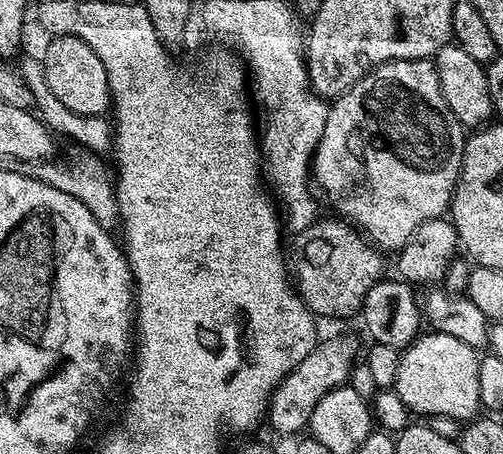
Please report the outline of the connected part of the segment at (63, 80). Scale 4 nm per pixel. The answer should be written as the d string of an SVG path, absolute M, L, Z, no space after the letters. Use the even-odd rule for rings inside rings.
M55 35L47 45L47 54L42 54L45 83L65 107L77 115L104 116L112 108L109 79L105 75L105 63L97 59L93 47L74 35Z

